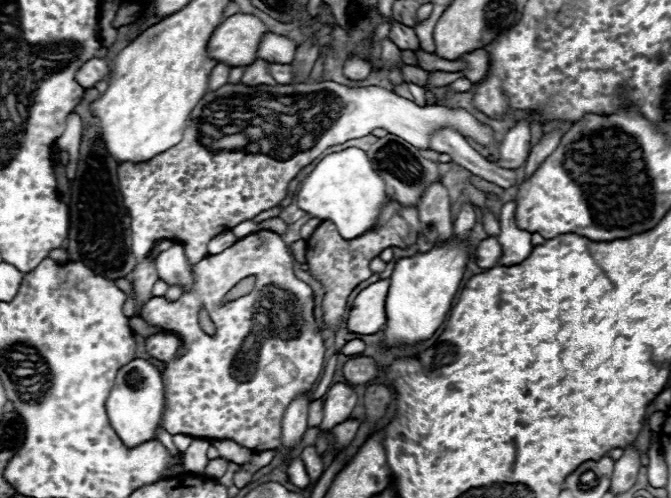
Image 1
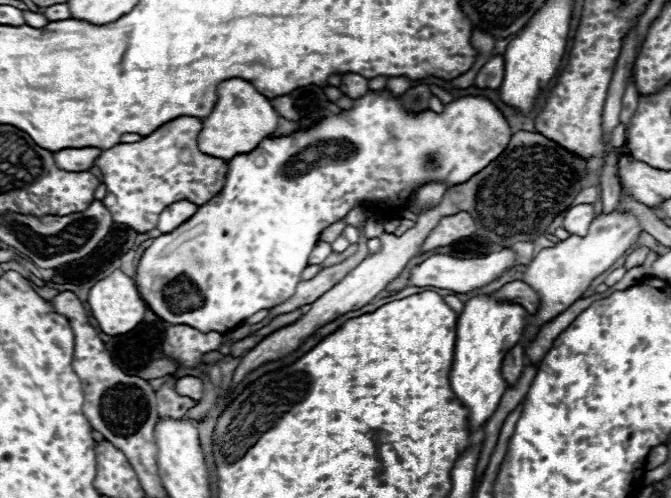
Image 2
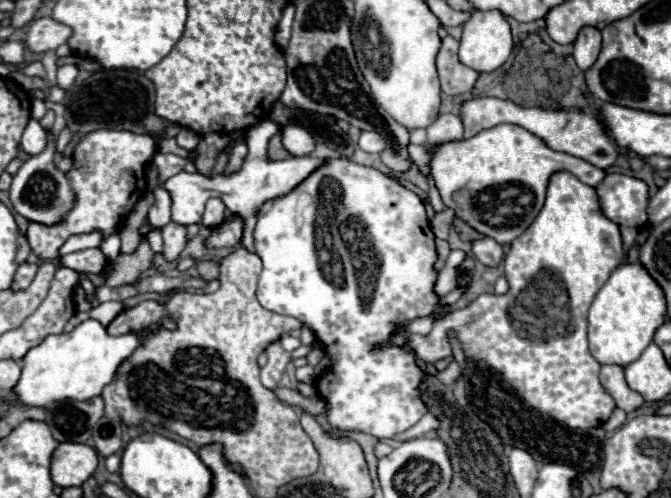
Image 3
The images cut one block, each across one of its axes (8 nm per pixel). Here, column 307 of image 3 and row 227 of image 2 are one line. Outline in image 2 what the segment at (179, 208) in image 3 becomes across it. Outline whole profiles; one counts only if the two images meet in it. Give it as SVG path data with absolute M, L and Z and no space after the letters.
M180 200L180 202L168 206L168 208L160 214L156 228L158 228L162 234L168 234L168 232L176 230L176 226L180 226L180 224L184 224L188 218L192 218L192 214L196 214L196 210L198 210L196 204L186 202L186 200Z

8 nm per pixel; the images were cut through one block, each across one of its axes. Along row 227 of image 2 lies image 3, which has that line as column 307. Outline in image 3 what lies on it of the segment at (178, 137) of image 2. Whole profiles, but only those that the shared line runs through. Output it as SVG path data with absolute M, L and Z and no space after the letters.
M288 124L282 128L282 146L290 156L308 156L316 148L316 140L302 124Z

